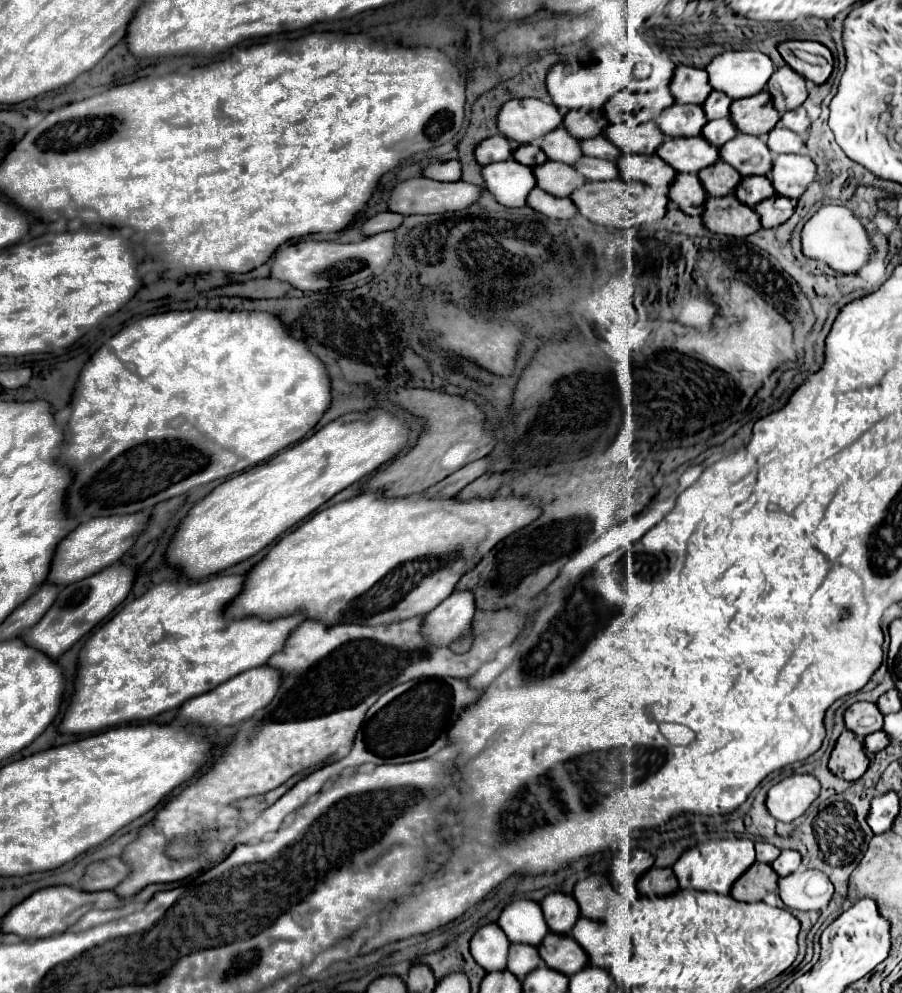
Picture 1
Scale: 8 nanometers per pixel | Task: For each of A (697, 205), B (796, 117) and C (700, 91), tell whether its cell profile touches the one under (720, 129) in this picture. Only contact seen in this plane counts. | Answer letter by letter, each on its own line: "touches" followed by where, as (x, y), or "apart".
A: apart
B: apart
C: apart

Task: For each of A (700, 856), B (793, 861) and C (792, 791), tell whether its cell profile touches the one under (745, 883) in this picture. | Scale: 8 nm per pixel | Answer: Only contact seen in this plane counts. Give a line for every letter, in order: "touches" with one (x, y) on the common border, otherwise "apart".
A: touches (739, 877)
B: touches (774, 870)
C: apart

